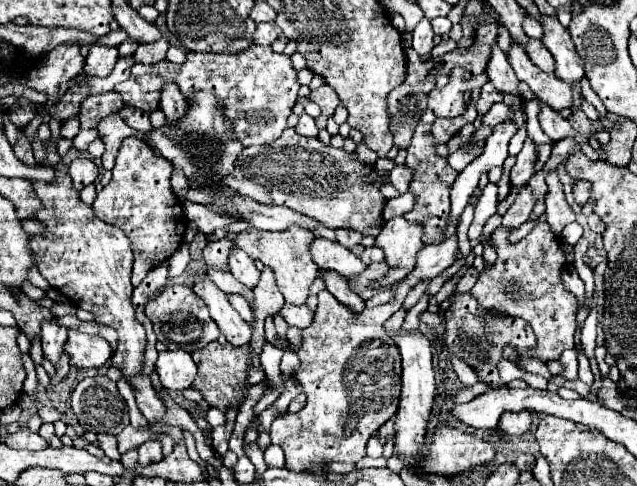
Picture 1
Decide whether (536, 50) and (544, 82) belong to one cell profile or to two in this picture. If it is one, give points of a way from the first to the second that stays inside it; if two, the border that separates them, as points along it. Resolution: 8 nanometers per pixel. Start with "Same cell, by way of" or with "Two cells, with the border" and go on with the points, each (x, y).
Two cells, with the border (525, 48), (527, 55), (529, 56), (529, 59), (538, 68), (541, 68), (543, 71), (546, 71), (547, 73), (555, 72)

